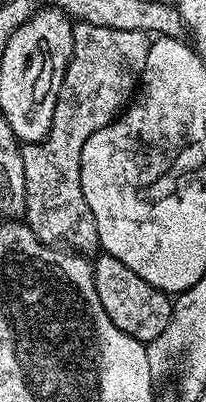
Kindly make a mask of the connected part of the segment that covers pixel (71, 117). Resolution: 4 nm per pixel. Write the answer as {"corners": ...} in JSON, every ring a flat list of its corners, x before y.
{"corners":[[85,22,74,24,74,45,68,70,64,74,64,82,60,86,60,94,56,102,56,114,52,118,49,143,70,144,70,172,34,172,26,173,26,214,25,223,36,234,36,238,45,244,53,244,55,248,64,248,79,254,90,254,93,248,99,247,96,234,96,218,92,218,92,210,88,210,88,202,84,202,84,190,80,186,80,154,84,150,84,142,96,134,104,126,108,126,131,103,136,89,142,79,144,62,148,62,148,50,152,40,145,32,136,30,112,30,108,26,94,26]]}

